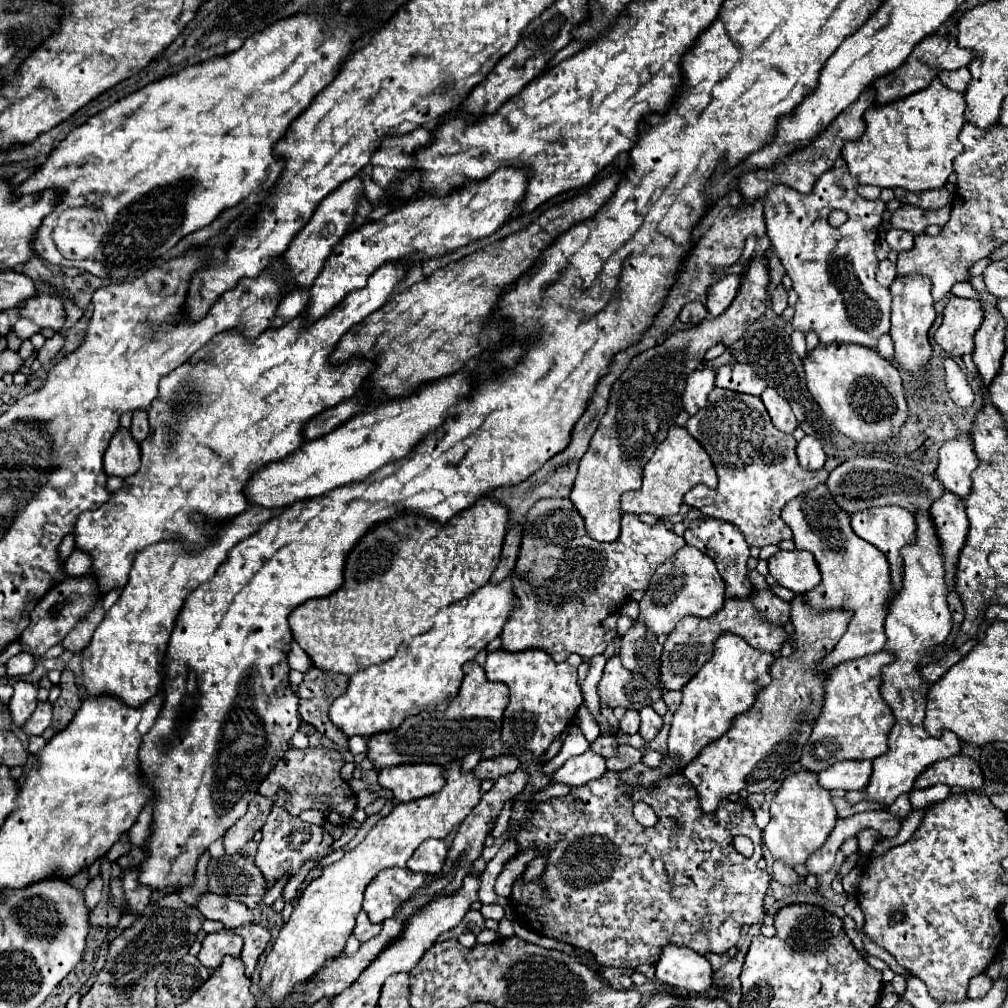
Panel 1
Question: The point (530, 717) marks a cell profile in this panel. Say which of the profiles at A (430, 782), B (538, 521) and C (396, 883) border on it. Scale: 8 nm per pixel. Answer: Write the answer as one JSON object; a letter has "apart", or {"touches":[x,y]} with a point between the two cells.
{"A":"apart","B":{"touches":[538,649]},"C":"apart"}

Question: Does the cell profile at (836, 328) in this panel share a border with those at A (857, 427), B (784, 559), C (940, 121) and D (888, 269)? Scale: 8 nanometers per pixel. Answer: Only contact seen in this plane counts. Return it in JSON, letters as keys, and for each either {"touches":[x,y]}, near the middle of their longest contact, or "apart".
{"A":{"touches":[848,344]},"B":"apart","C":{"touches":[851,176]},"D":{"touches":[876,278]}}

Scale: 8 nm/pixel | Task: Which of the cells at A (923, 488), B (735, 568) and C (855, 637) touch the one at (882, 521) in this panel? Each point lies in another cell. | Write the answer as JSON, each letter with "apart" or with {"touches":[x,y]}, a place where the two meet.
{"A":{"touches":[884,506]},"B":"apart","C":{"touches":[877,548]}}

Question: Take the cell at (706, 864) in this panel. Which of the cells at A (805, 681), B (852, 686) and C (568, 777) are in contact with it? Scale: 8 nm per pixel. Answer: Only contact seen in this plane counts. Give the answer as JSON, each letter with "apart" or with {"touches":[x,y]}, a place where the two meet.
{"A":{"touches":[698,798]},"B":"apart","C":{"touches":[590,781]}}

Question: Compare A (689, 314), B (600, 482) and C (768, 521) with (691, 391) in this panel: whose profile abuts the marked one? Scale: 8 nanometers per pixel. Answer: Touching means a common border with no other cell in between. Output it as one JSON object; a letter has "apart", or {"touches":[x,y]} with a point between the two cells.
{"A":"apart","B":{"touches":[685,385]},"C":{"touches":[706,402]}}

